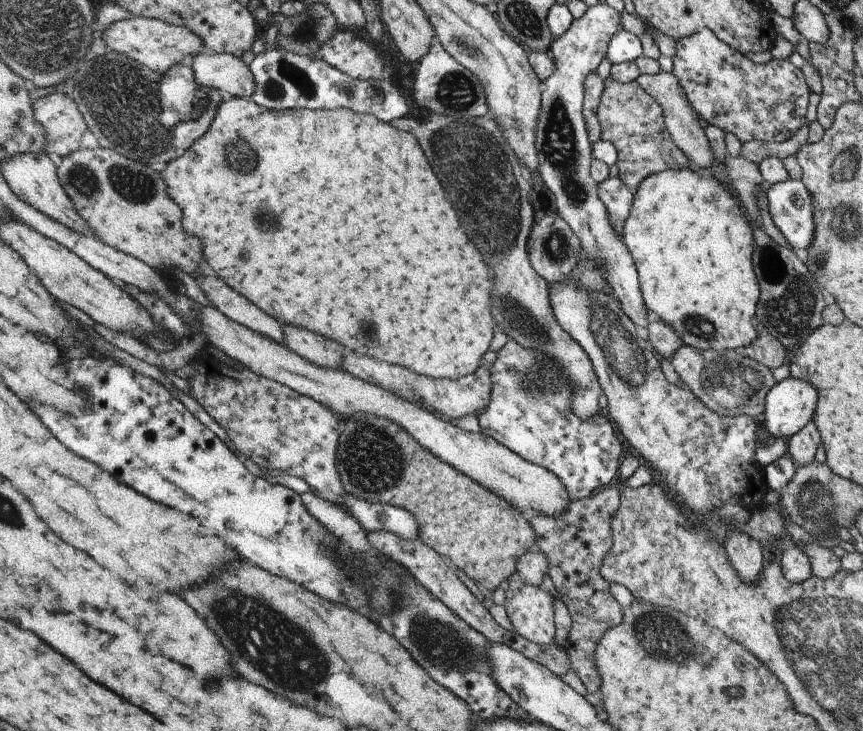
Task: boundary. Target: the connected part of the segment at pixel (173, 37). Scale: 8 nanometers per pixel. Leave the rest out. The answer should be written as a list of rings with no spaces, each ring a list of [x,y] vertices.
[[[134,17],[111,23],[102,38],[108,50],[128,55],[136,62],[149,67],[150,70],[157,71],[159,75],[165,75],[174,65],[184,64],[205,50],[201,36],[189,28],[148,17]]]

